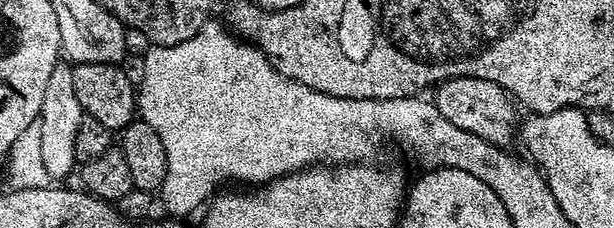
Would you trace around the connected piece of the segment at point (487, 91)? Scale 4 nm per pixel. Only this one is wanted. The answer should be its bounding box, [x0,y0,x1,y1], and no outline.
[434,76,517,148]

